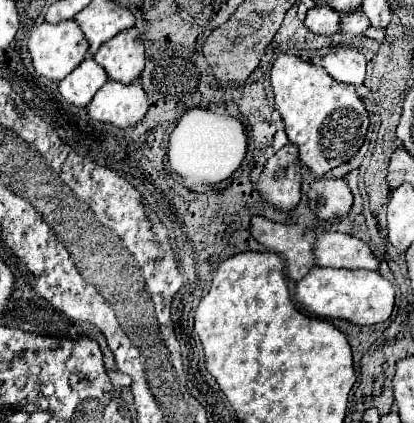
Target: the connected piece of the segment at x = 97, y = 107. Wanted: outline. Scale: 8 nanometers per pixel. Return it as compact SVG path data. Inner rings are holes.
M109 79L95 93L87 109L91 119L125 129L137 125L145 117L149 109L149 101L147 101L147 93L143 91L141 79L135 79L129 85Z

